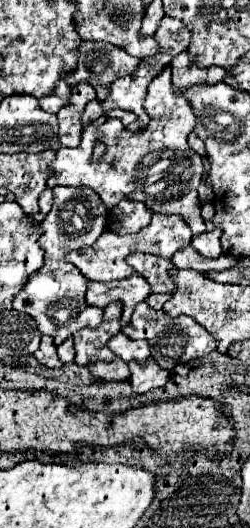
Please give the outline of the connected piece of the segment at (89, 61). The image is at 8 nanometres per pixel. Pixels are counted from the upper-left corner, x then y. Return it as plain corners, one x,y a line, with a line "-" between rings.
81,42
81,60
77,72
73,72
73,76
65,76
65,82
75,86
81,80
89,80
89,84
93,84
97,90
97,98
105,100
109,96
111,84
117,78
129,76
137,66
139,60
129,56
123,48
105,42

